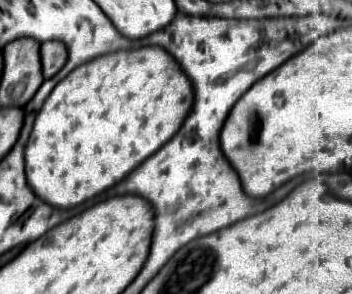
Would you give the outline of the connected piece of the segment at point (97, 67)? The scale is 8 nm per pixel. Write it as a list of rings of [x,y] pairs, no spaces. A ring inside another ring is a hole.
[[[148,45],[148,47],[140,47],[140,49],[122,49],[122,51],[116,51],[116,53],[106,53],[102,57],[96,57],[84,65],[78,65],[70,75],[66,75],[54,89],[52,93],[48,95],[48,99],[44,101],[36,121],[34,121],[34,129],[32,129],[32,135],[28,139],[28,145],[26,145],[26,175],[28,175],[28,183],[32,187],[32,191],[44,199],[46,203],[58,207],[58,209],[70,209],[70,207],[76,207],[80,203],[84,203],[86,199],[92,199],[96,197],[98,193],[106,191],[108,187],[116,185],[118,181],[122,181],[134,167],[138,167],[146,157],[150,157],[154,151],[158,151],[166,141],[172,139],[172,135],[182,127],[188,111],[192,109],[192,103],[194,103],[194,89],[192,89],[192,83],[188,79],[188,75],[182,71],[182,67],[178,65],[178,61],[168,55],[166,49],[158,47],[158,45]]]

